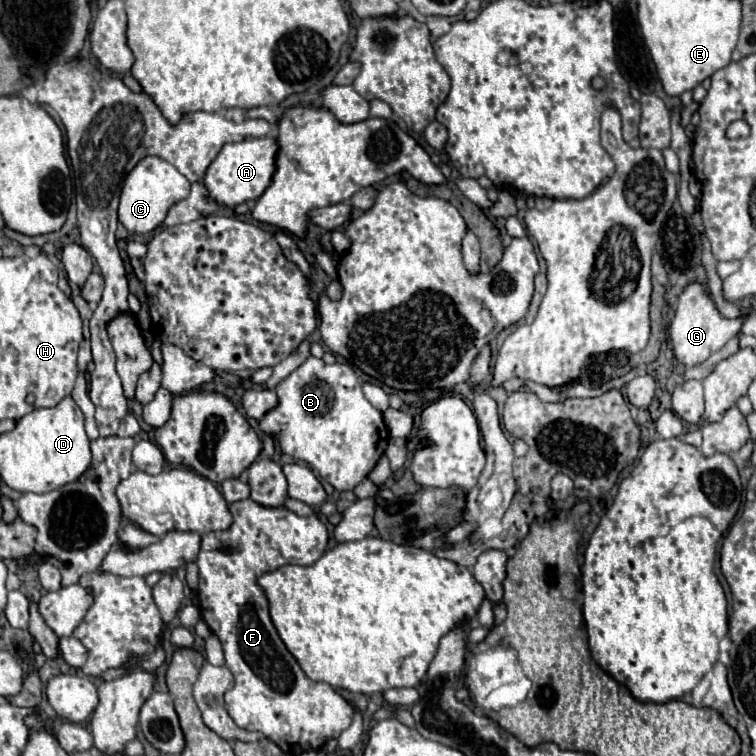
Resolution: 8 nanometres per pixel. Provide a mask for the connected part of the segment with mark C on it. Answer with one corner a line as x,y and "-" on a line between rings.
158,156
142,158
136,168
126,176
122,184
118,207
118,220
124,224
128,232
136,234
152,234
168,214
168,208
180,200
184,200
190,192
190,182
182,176
170,162

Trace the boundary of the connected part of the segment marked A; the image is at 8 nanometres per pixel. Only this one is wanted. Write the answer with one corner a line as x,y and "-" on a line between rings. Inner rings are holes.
272,136
242,140
236,144
226,144
220,150
220,154
214,158
214,162
208,166
208,170
202,178
202,184
206,186
210,200
214,200
220,206
234,208
242,202
260,198
272,180
272,174
276,168
274,166
276,152
278,152
278,144

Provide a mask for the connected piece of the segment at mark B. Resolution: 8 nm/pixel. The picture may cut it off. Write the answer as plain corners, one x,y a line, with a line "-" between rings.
310,356
276,386
278,406
262,420
260,430
278,440
284,454
304,460
338,492
354,490
376,466
388,446
382,412
362,394
362,384
350,364
326,364

